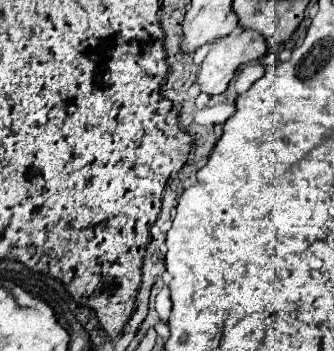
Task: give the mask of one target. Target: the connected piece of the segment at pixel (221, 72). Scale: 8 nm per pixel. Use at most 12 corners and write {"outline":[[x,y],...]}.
{"outline":[[255,30],[215,42],[199,82],[205,94],[223,94],[237,66],[267,54]]}

